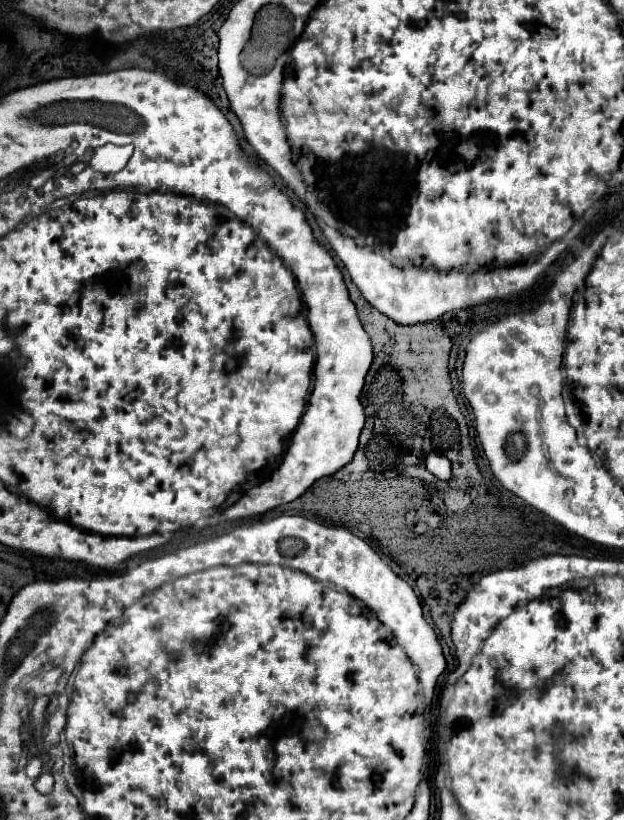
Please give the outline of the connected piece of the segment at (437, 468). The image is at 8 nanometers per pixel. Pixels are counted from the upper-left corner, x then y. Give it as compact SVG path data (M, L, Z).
M430 452L426 458L426 468L442 482L450 482L450 478L452 478L450 460L442 452Z

